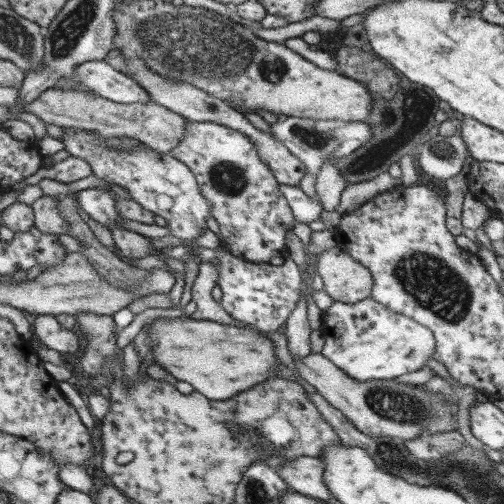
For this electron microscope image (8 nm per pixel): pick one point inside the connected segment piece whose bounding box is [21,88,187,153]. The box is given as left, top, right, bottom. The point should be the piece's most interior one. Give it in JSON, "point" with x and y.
{"point":[153,125]}

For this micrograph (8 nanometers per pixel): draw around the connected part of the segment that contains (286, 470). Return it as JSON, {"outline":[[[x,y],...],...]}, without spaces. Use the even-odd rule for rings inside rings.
{"outline":[[[296,457],[291,463],[284,463],[277,472],[293,492],[313,499],[329,500],[331,492],[322,478],[324,464],[317,457]]]}

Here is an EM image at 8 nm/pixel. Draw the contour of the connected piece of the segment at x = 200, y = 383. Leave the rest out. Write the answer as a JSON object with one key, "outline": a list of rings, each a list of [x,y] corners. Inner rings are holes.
{"outline":[[[189,315],[186,318],[161,316],[145,325],[152,366],[163,366],[175,380],[187,382],[209,400],[227,400],[255,384],[277,378],[279,360],[273,342],[251,326],[239,328],[210,320],[193,320]]]}

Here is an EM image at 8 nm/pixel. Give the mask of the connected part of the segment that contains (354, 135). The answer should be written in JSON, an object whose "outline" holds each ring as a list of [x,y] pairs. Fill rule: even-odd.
{"outline":[[[288,117],[281,122],[270,126],[270,132],[279,140],[297,160],[306,168],[306,173],[299,182],[299,188],[313,199],[316,198],[314,190],[315,176],[319,166],[327,158],[341,158],[351,154],[353,150],[360,151],[360,147],[371,138],[371,126],[366,122],[344,122],[343,120],[310,120],[309,118]]]}

